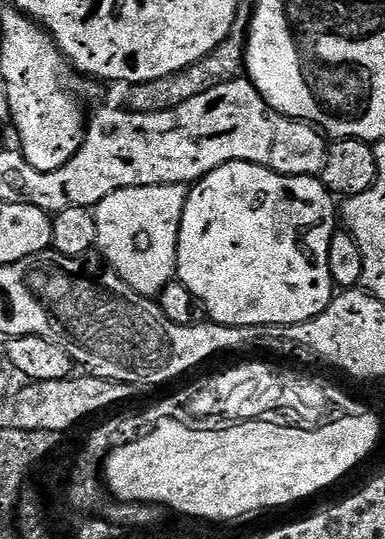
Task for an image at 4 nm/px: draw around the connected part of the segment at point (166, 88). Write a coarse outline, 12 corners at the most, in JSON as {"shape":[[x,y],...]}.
{"shape":[[231,35],[190,68],[129,89],[131,112],[163,112],[243,75]]}

